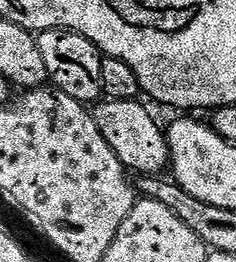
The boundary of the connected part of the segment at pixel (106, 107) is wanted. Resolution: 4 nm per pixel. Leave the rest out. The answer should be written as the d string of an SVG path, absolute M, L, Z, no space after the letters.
M105 98L91 108L94 121L98 125L98 133L106 137L106 145L114 149L118 161L129 172L137 176L159 176L169 170L172 154L168 148L168 137L163 126L156 124L156 119L136 99L114 100Z

